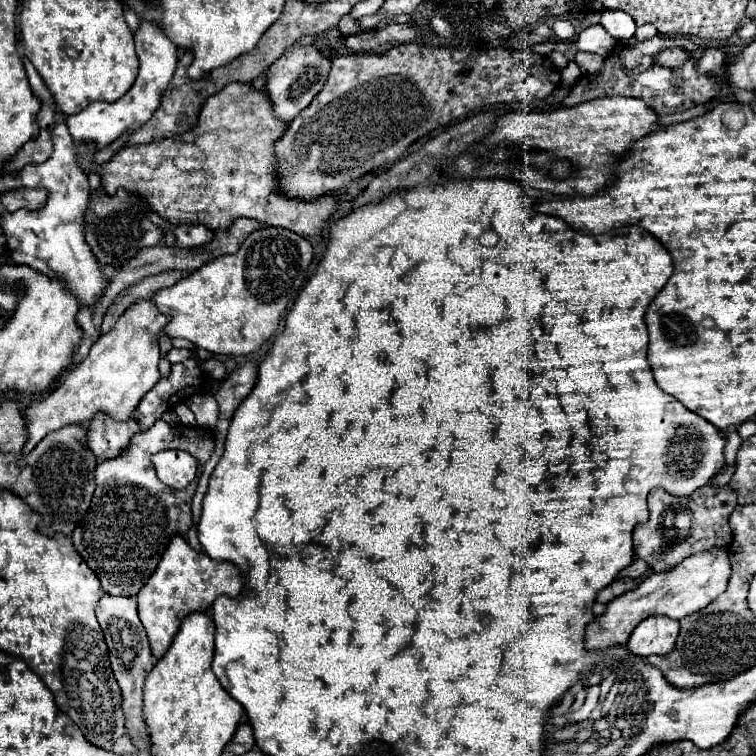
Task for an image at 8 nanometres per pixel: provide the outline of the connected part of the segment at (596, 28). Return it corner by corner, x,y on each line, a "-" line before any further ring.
587,25
579,35
577,35
577,49
579,51
589,51
597,53
601,57
607,57
615,45
615,39
603,29
603,25

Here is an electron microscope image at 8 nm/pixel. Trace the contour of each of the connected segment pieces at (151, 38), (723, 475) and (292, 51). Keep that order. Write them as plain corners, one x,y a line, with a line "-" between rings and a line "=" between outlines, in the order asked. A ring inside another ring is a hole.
145,19
139,21
139,29
135,31
135,49
139,55
139,75
133,87
115,103
93,103
77,115
67,117
67,127
73,141
95,141
97,147
107,147
113,143
123,131
139,129
143,123
151,119
155,109
161,103
161,95
167,89
175,67
177,67
177,45
165,37
159,25
153,25
=
735,464
725,466
712,478
713,486
715,488
721,488
727,485
734,472
735,472
=
295,43
293,47
289,47
267,71
269,77
267,77
265,93
271,99
273,115
283,123
291,123
311,103
311,99
321,91
327,79
329,67
331,67
331,61
323,57
313,45
301,47

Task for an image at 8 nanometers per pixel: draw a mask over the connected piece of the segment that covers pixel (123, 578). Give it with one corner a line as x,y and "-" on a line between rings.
159,419
145,433
133,435
133,441
115,459
107,459
95,469
95,495
83,523
73,531
73,545
85,563
97,573
103,591
109,595
133,597
153,575
169,539
179,531
187,535
191,527
191,501
197,489
197,479
187,489
171,489
157,477
149,455
167,449
183,449
197,457
199,467
207,463
215,447
211,431
199,427
169,427

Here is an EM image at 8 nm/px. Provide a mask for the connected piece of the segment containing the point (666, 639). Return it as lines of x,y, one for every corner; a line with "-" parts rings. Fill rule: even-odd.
651,615
633,629
627,647
631,653
641,657
667,655
675,647
677,635
679,635
679,621
665,615

